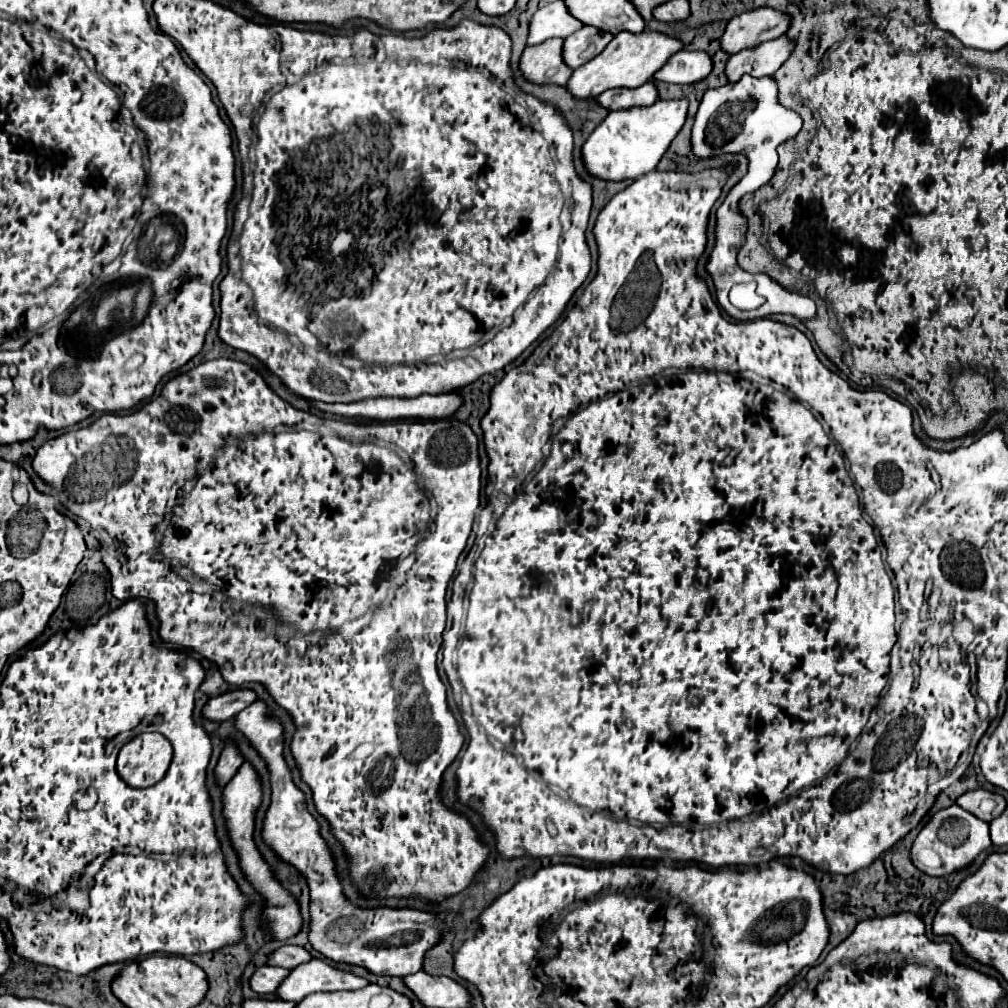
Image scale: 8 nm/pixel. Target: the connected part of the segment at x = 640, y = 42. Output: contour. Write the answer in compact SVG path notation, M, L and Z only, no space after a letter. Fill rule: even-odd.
M643 31L643 33L617 33L613 37L613 41L591 61L587 61L585 65L581 65L579 69L573 71L567 89L579 97L579 99L587 99L587 97L597 97L607 89L613 87L627 87L627 89L635 89L639 85L643 85L645 81L649 81L671 57L671 53L679 53L683 51L683 43L679 39L673 39L665 33L657 33L657 31Z

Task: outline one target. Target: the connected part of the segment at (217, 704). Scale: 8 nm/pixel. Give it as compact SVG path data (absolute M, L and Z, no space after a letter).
M235 689L227 691L223 695L211 697L207 705L203 707L203 715L213 721L225 721L241 713L245 707L249 707L257 699L257 693L253 689Z

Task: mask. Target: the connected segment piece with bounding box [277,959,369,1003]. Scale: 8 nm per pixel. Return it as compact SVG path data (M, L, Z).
M311 959L289 973L289 977L277 989L277 995L285 1001L299 1003L301 999L317 991L341 991L341 989L351 991L367 985L369 981L355 973L335 969L323 959Z

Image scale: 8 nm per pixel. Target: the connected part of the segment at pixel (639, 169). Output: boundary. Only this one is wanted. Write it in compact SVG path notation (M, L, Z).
M681 97L679 101L657 101L651 107L611 111L583 145L583 163L587 171L605 181L637 179L653 171L673 137L683 127L687 107L687 97Z

